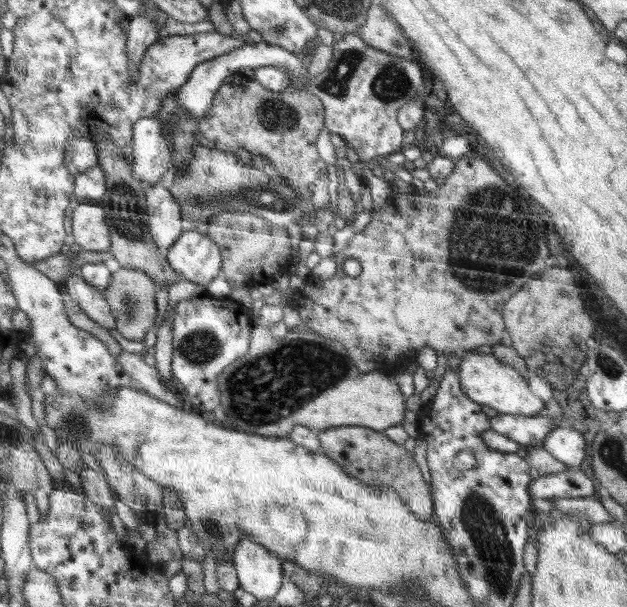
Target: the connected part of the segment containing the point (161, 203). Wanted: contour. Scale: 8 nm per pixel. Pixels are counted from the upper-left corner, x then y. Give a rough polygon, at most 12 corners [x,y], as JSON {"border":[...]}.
{"border":[[159,182],[148,186],[153,241],[169,249],[181,236],[181,205]]}

